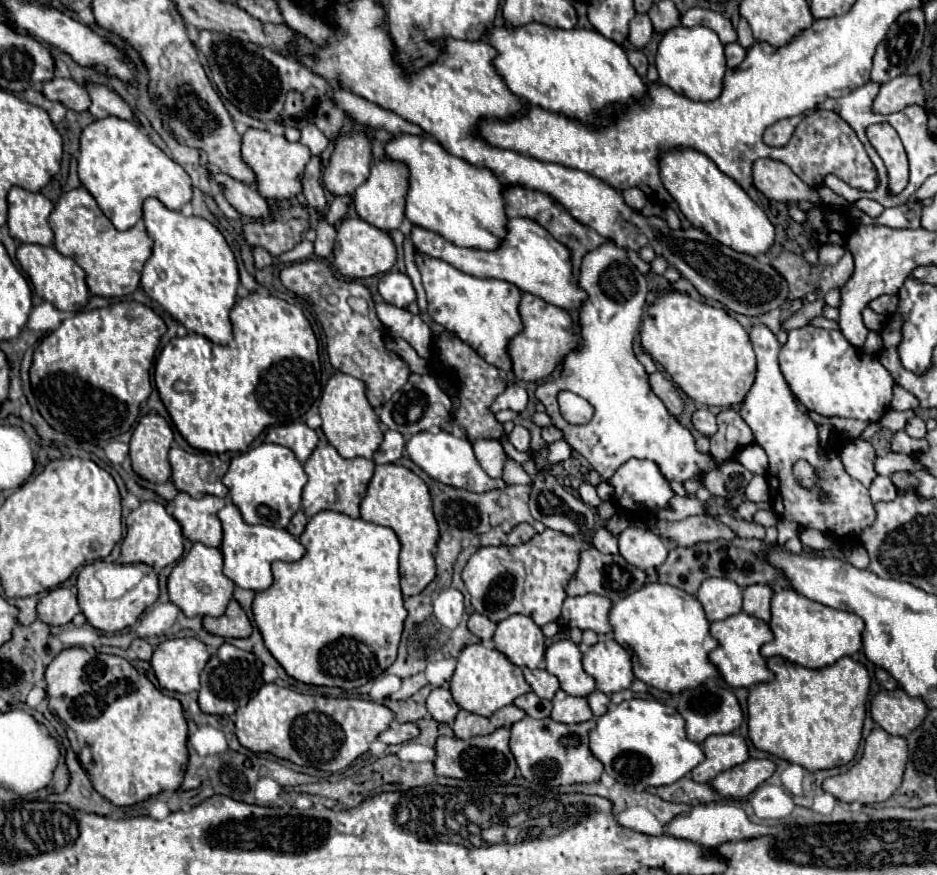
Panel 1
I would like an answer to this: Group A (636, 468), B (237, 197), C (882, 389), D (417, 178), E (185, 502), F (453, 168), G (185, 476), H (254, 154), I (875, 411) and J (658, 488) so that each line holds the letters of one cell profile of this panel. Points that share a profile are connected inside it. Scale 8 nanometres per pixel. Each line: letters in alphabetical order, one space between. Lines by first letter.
A J
B
C I
D F
E
G
H

